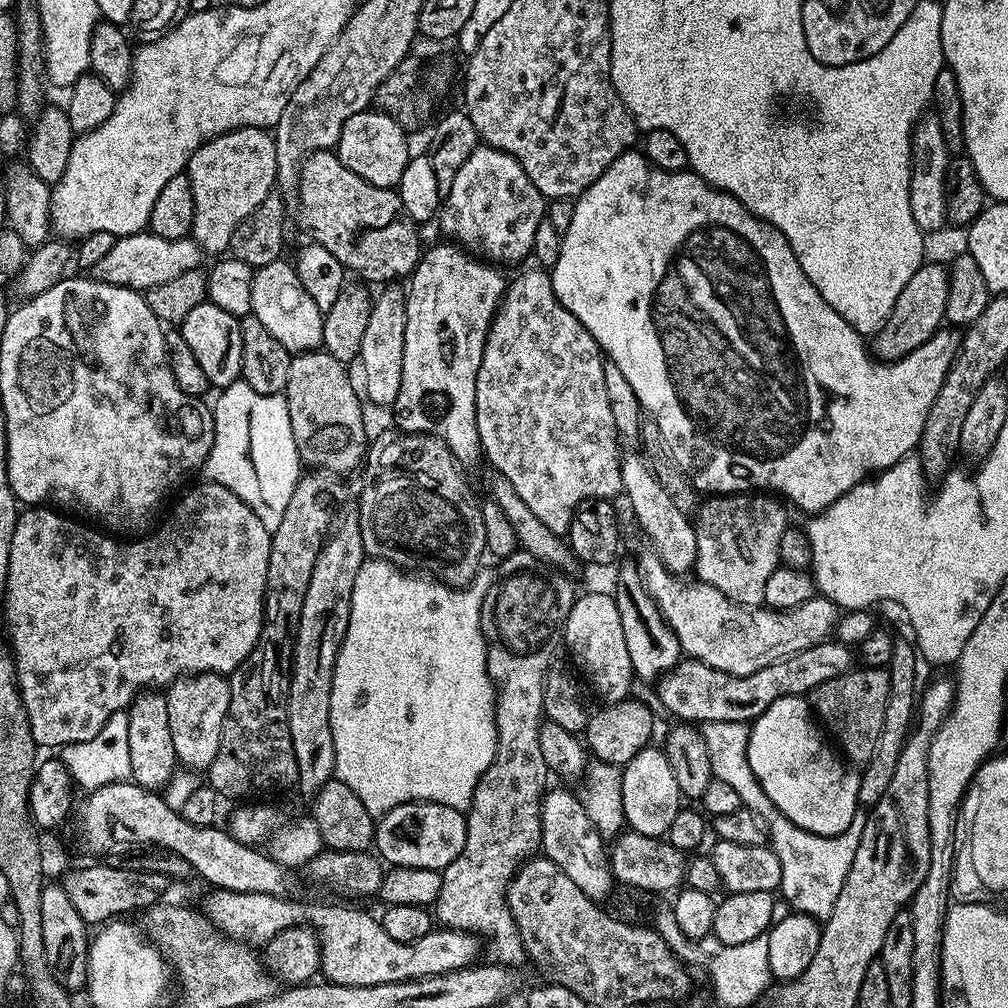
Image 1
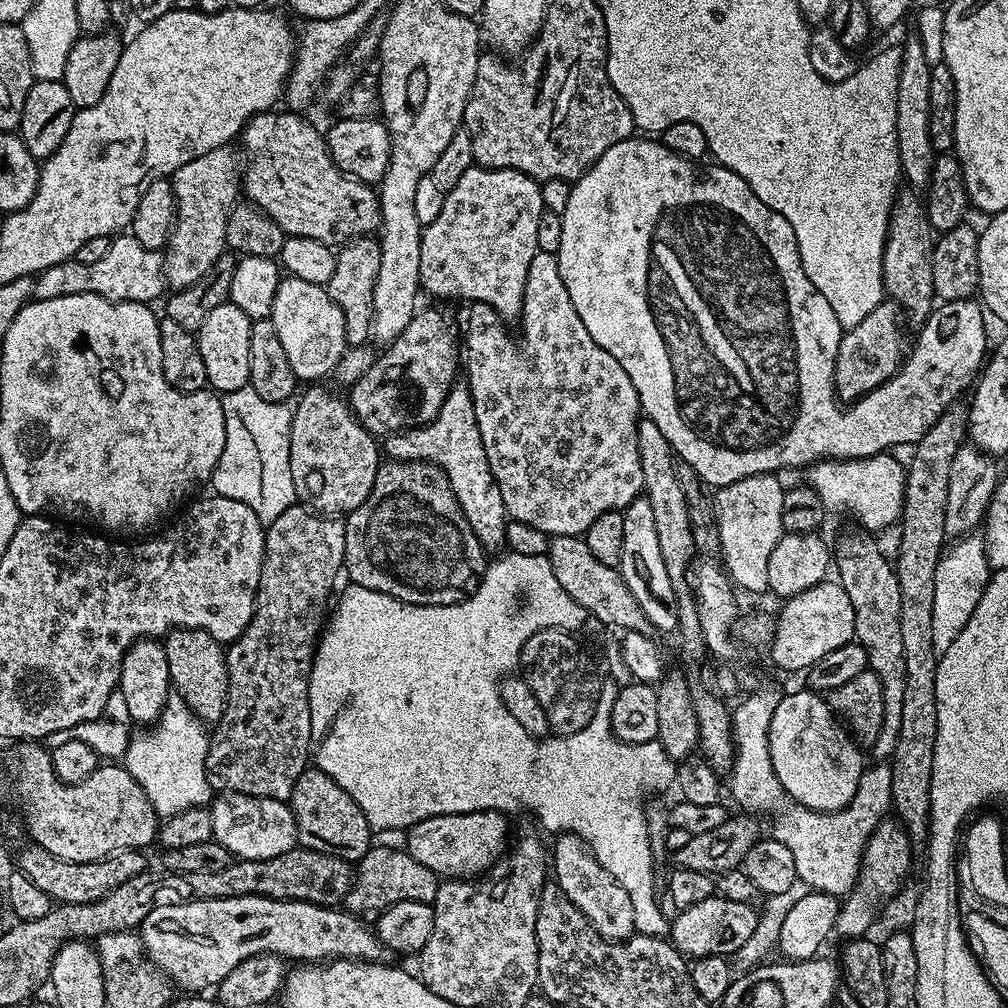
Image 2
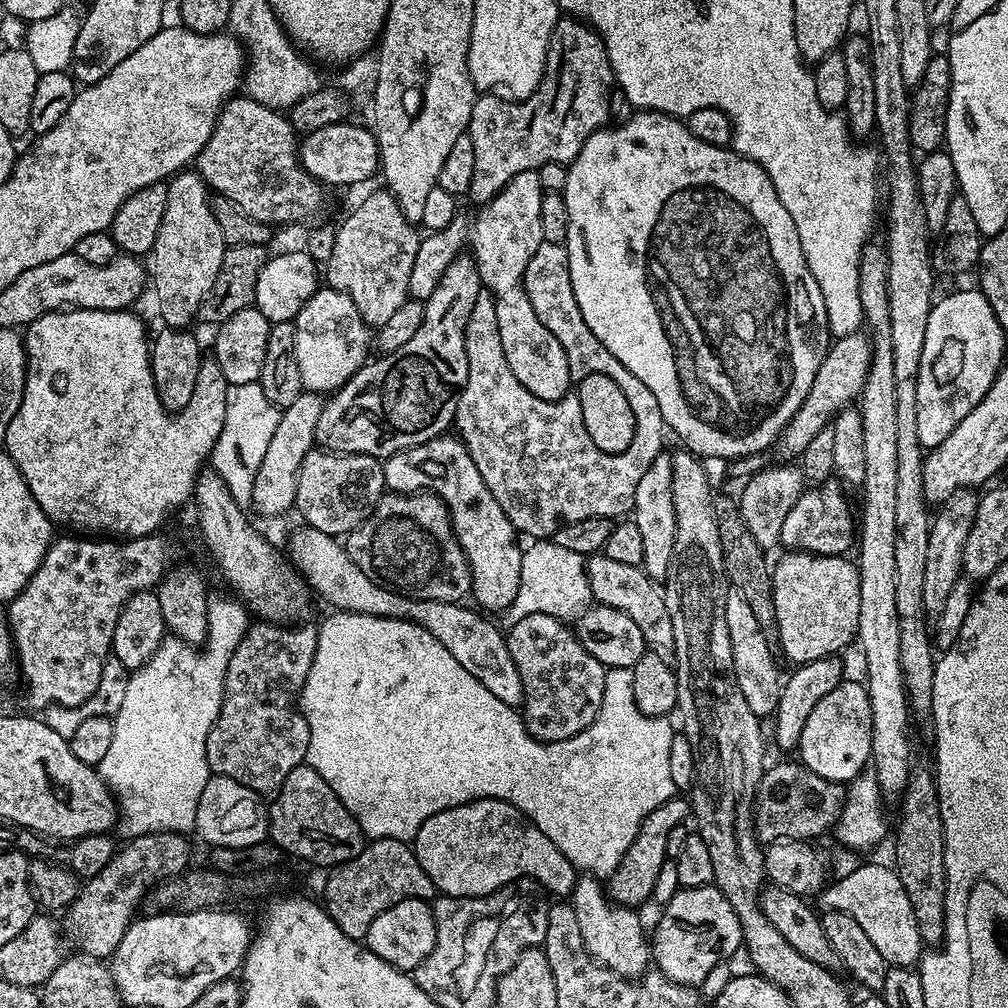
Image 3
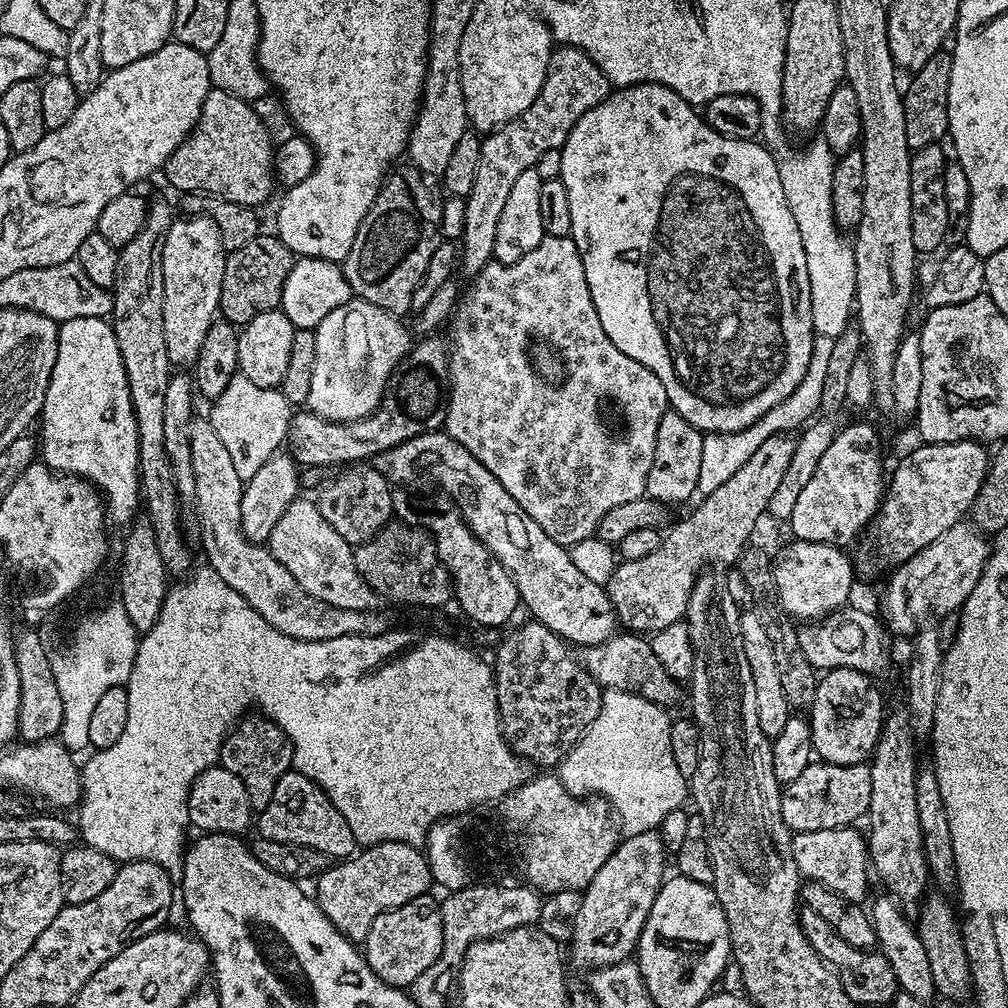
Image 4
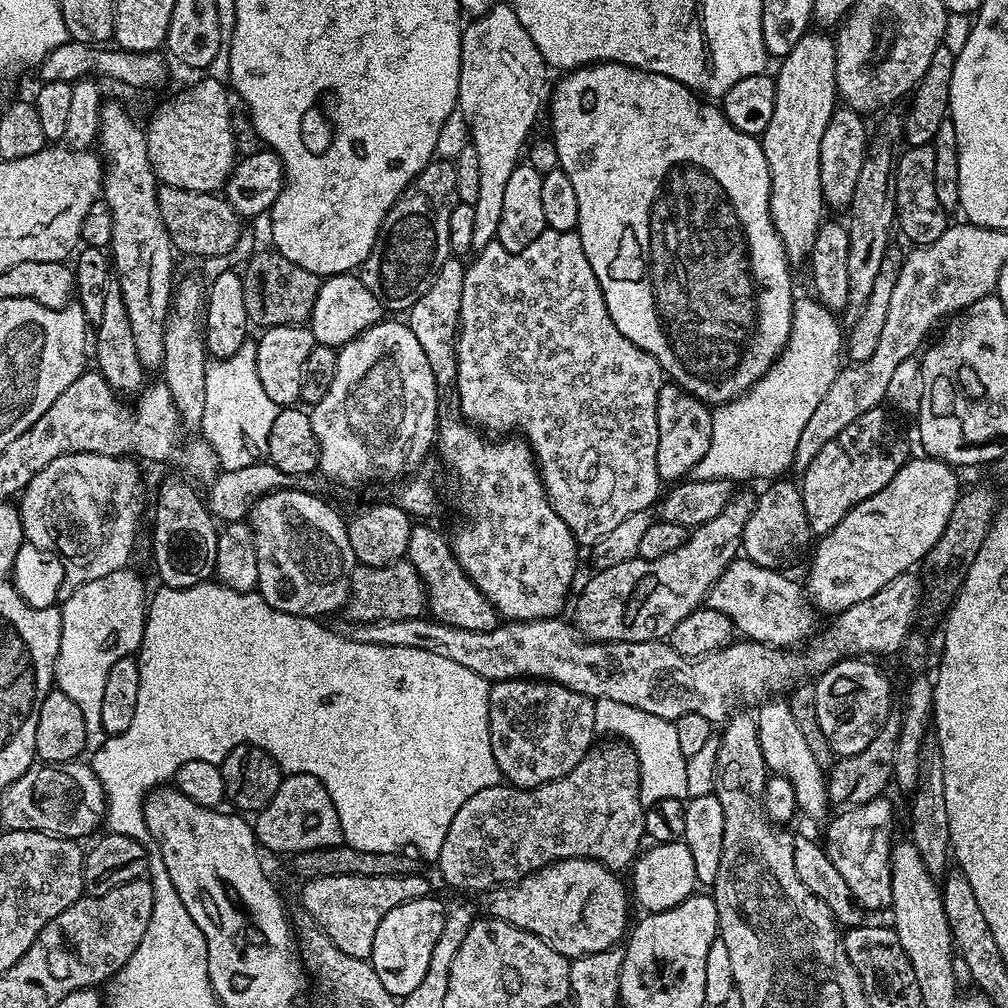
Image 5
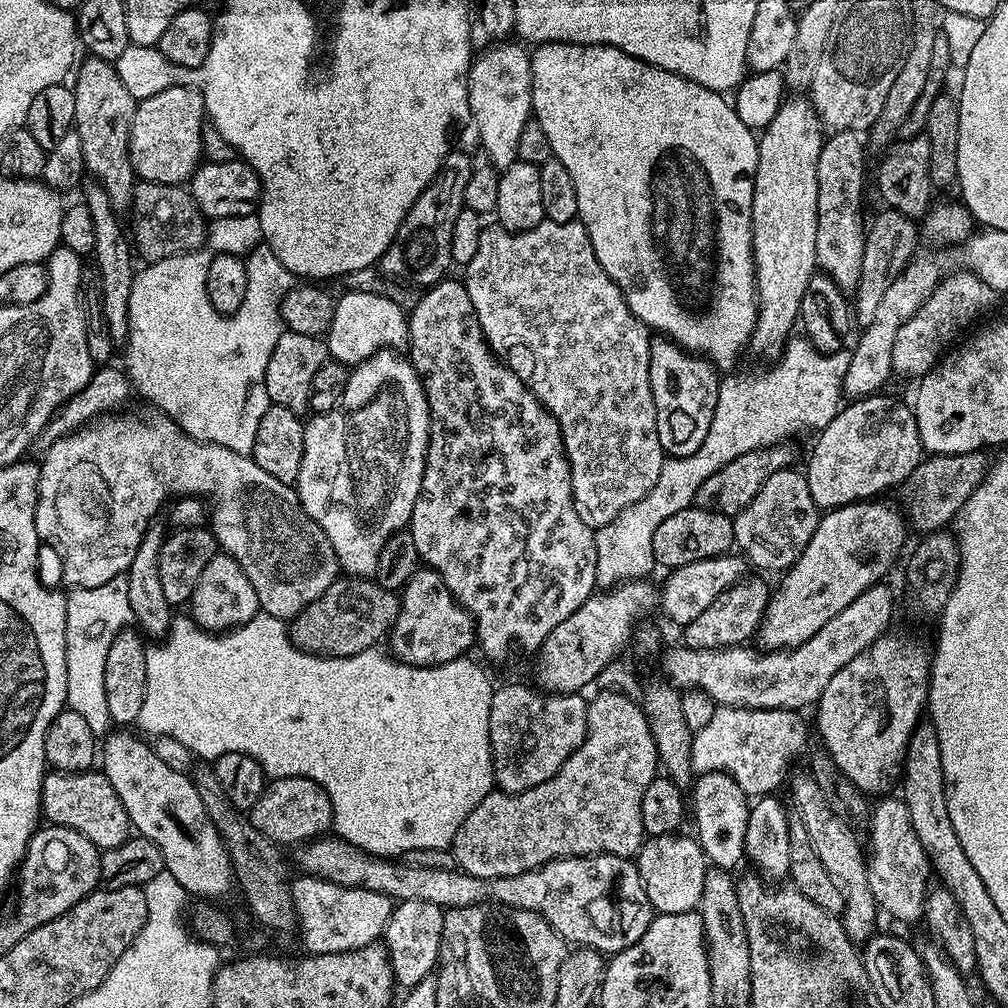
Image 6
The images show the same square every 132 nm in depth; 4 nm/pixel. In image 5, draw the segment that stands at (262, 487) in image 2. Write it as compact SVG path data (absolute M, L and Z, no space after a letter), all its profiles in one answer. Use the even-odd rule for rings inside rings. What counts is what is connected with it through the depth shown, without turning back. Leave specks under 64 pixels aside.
M249 342L228 360L213 359L206 370L206 414L202 414L199 431L202 438L218 454L223 471L239 470L261 463L268 455L270 430L274 426L278 406L270 402L262 382L258 382L256 346Z

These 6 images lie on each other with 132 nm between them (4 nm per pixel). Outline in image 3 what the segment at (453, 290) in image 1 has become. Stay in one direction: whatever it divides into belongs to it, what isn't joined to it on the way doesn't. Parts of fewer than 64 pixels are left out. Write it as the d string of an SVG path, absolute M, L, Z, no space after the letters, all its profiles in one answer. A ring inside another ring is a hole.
M445 434L389 456L383 465L384 486L388 492L427 490L444 499L458 546L464 551L472 575L470 596L476 599L475 607L488 614L507 613L518 594L524 554L521 545L516 545L515 526L506 518L502 506L498 506L494 494L490 494L486 482L482 482L482 474L478 474L470 450L466 450L455 435Z

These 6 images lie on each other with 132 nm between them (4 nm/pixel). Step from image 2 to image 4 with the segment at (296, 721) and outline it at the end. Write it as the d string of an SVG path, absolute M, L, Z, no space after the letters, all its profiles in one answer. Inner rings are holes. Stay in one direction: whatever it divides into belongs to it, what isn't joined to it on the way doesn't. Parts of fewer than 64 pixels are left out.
M263 714L252 715L245 715L225 735L218 764L219 767L230 770L234 778L242 781L242 786L246 786L246 798L250 798L253 813L259 814L270 803L278 778L291 769L293 750L288 736L274 721Z

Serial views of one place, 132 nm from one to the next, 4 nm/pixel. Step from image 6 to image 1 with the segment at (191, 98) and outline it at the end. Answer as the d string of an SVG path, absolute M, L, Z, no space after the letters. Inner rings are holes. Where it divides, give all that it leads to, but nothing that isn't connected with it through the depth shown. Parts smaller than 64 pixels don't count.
M335 151L315 152L300 165L300 228L308 235L307 239L314 244L326 246L338 262L349 273L357 272L359 279L364 282L373 280L379 286L396 282L399 276L411 277L412 271L422 255L420 248L421 229L406 214L402 206L402 198L391 188L379 188L354 174L341 162Z

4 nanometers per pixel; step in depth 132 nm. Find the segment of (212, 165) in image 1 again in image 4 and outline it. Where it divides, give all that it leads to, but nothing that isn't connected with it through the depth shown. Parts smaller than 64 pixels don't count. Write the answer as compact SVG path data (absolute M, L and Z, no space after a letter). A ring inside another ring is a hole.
M185 215L173 219L162 246L162 330L166 334L166 354L170 354L173 366L195 365L202 350L202 342L206 342L206 330L210 330L213 320L217 319L223 271L226 270L225 257L218 228L208 216Z

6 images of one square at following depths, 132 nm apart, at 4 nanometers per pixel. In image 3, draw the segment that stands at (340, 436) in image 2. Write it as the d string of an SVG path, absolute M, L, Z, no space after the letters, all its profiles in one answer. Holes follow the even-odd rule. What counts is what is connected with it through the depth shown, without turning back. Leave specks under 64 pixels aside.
M313 450L306 454L306 458L302 462L302 470L298 470L298 490L296 491L295 511L300 511L300 516L305 525L314 530L320 530L323 534L328 534L335 538L347 537L349 532L353 532L365 518L376 508L376 504L380 501L381 496L385 495L384 486L384 465L375 456L367 456L366 454L346 454L345 452L329 452L327 450Z

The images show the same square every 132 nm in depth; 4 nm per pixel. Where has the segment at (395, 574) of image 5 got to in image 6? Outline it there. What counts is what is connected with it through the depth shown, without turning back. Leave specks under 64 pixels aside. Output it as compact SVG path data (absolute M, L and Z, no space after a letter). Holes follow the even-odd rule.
M349 575L337 579L316 601L310 602L295 619L287 625L292 644L312 656L353 656L362 654L367 648L376 648L392 630L392 623L400 613L400 596L393 589L381 588L372 578Z

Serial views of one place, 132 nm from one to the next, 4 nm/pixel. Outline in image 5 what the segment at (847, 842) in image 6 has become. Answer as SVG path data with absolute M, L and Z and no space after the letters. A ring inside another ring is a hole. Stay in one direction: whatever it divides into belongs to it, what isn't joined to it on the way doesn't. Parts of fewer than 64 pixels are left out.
M772 698L761 703L758 708L760 713L755 713L754 719L762 746L762 758L769 773L785 776L790 786L794 786L797 809L801 813L805 812L812 820L822 819L823 821L829 815L828 808L830 809L826 772L819 768L812 751L809 751L801 735L801 728L797 727L788 703L789 701L784 698Z

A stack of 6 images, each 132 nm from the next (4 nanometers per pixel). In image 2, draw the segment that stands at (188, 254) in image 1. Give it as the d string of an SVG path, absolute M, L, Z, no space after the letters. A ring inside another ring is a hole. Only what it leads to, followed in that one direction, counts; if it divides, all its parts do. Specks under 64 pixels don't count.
M120 234L113 239L110 250L101 261L78 263L73 258L39 273L33 283L33 297L49 300L70 294L94 293L112 301L150 304L165 288L163 255L142 246L130 234Z

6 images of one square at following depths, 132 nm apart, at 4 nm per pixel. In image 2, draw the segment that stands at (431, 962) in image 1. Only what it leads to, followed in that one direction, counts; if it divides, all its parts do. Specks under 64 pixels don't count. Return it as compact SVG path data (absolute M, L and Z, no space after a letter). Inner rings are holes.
M265 896L192 900L189 904L158 906L146 914L138 935L154 967L177 989L184 988L180 990L188 994L203 993L203 988L215 989L238 962L246 962L246 958L259 952L275 952L292 962L380 962L386 956L384 944L375 931L347 910Z

